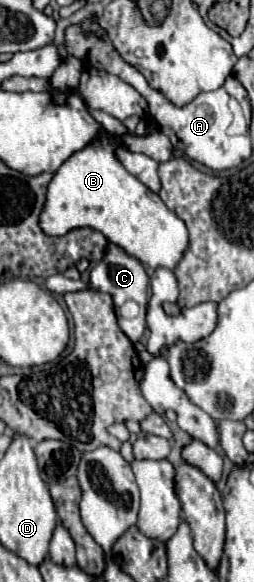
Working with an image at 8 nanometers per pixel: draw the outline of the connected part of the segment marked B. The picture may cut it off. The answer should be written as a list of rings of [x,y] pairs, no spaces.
[[[99,139],[67,159],[49,183],[47,203],[41,213],[41,229],[47,235],[65,235],[75,227],[101,231],[111,243],[123,247],[143,265],[173,269],[189,243],[189,231],[157,193],[133,177],[115,157],[115,143]]]

